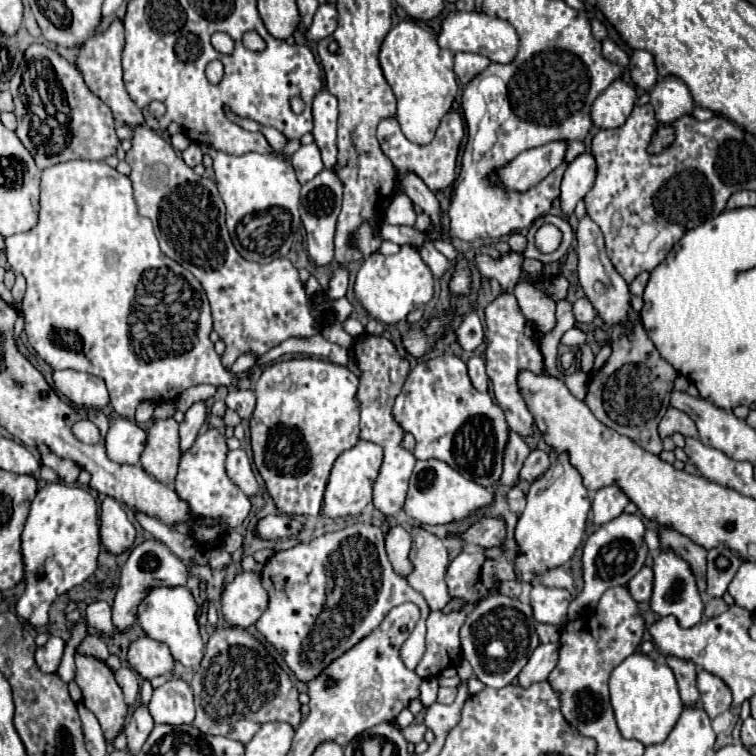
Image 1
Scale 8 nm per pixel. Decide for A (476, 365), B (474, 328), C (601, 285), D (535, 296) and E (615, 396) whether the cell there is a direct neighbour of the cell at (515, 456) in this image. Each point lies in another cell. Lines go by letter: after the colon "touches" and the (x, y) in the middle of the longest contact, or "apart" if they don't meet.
A: apart
B: apart
C: apart
D: apart
E: apart

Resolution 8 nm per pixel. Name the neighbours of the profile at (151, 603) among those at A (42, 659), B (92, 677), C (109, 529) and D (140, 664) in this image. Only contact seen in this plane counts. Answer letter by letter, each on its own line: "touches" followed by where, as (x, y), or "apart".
A: apart
B: apart
C: apart
D: touches (165, 644)

